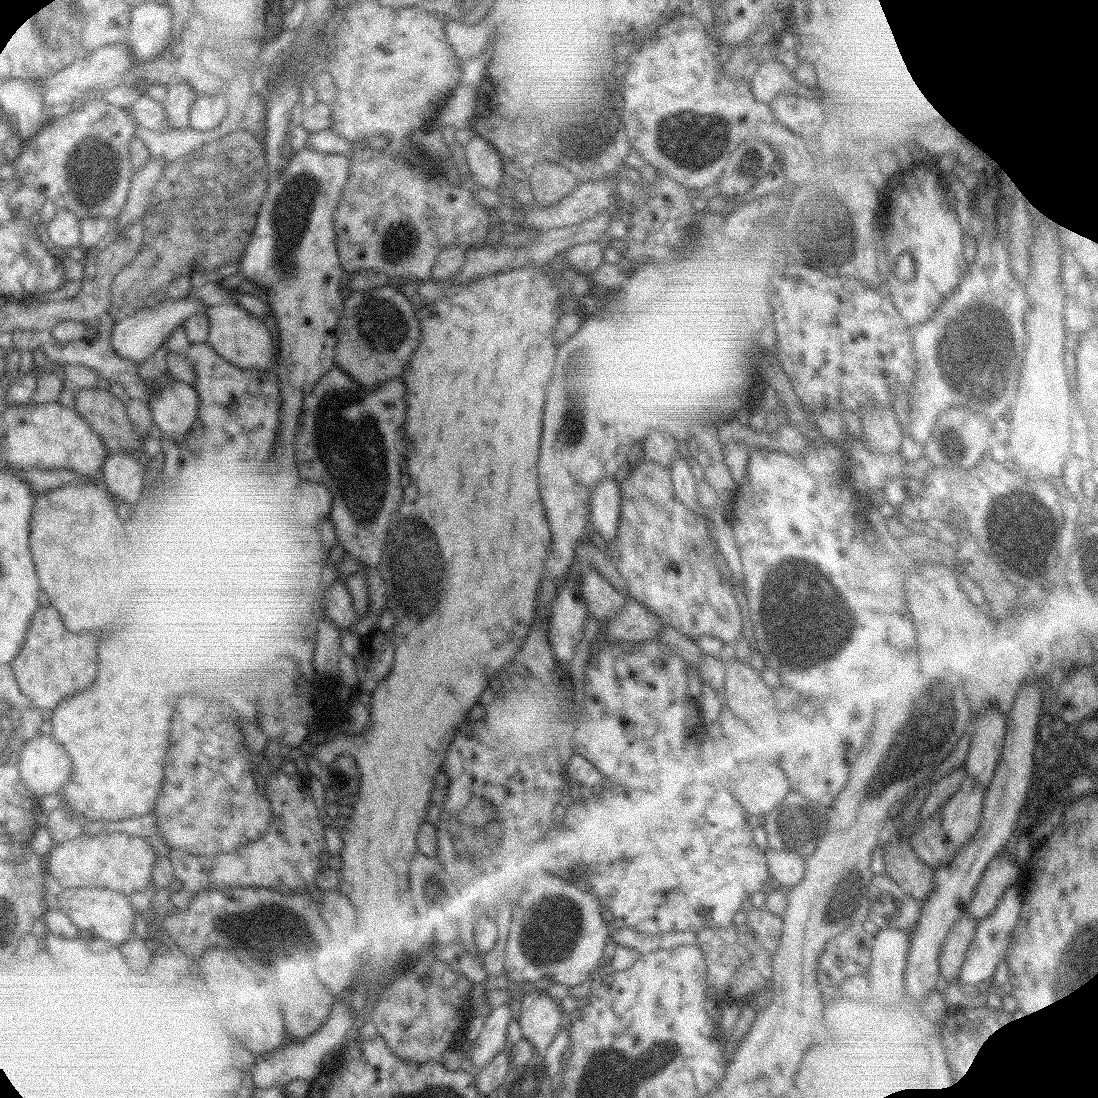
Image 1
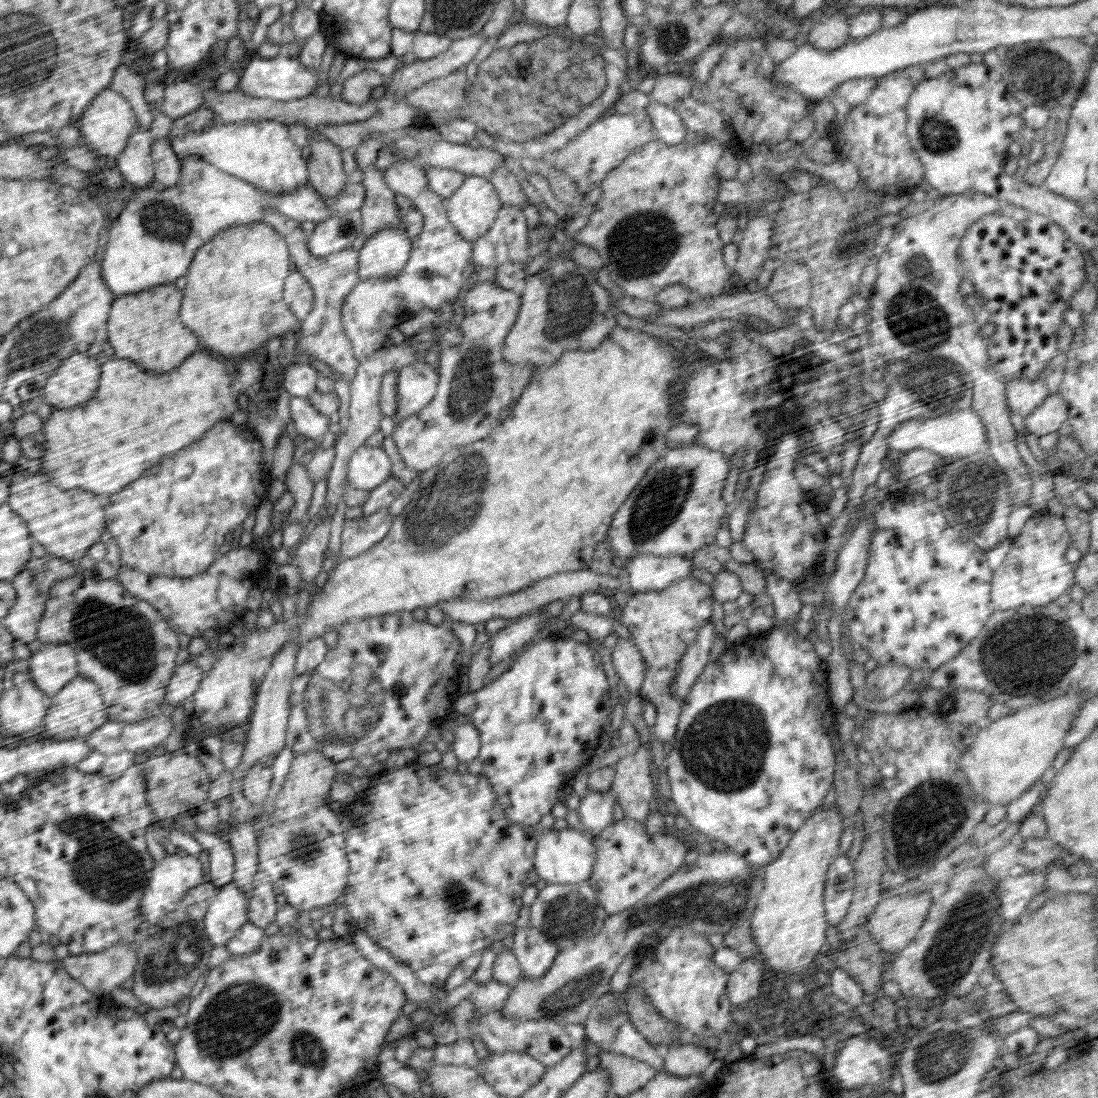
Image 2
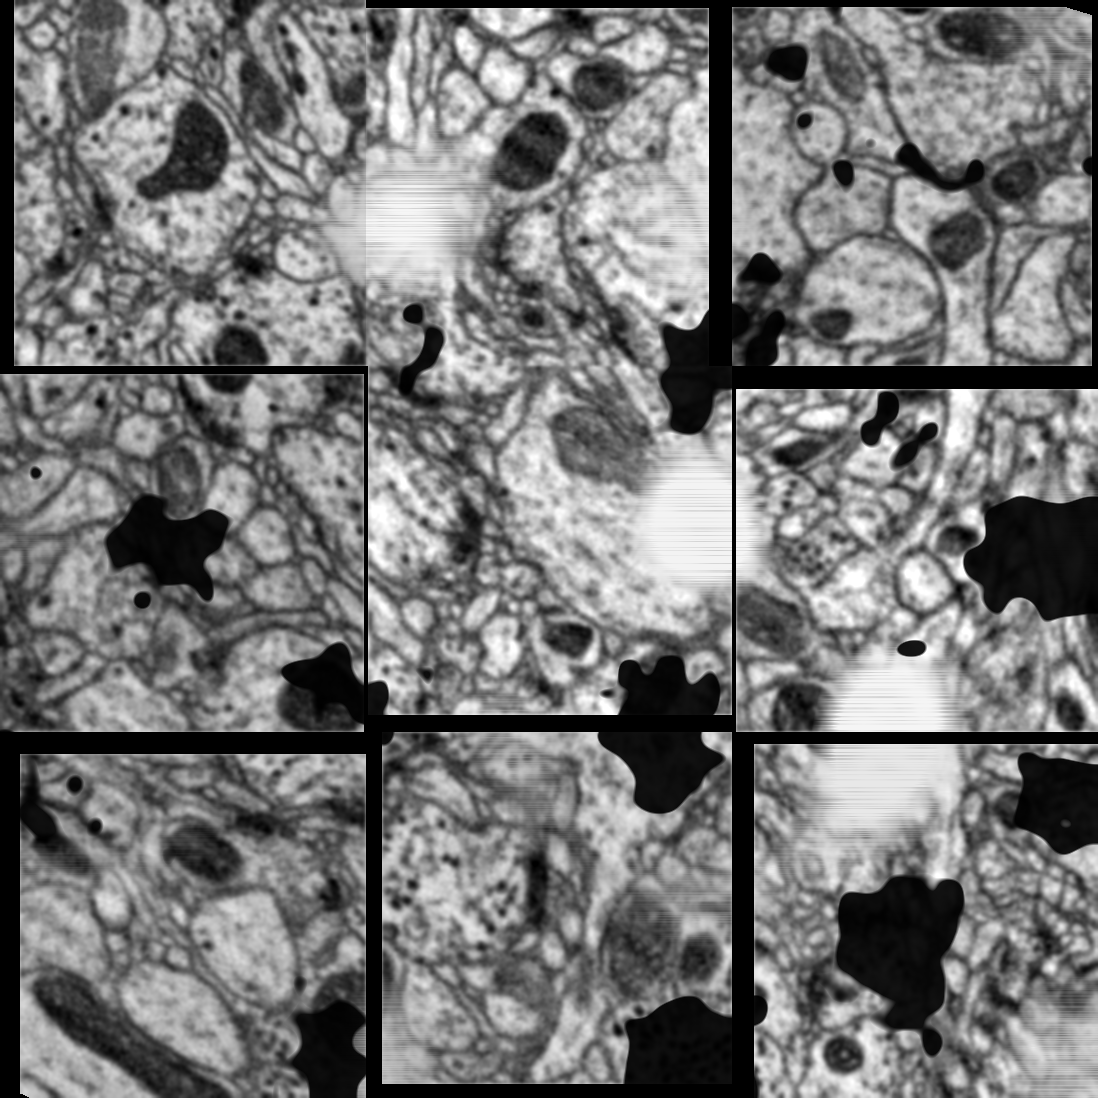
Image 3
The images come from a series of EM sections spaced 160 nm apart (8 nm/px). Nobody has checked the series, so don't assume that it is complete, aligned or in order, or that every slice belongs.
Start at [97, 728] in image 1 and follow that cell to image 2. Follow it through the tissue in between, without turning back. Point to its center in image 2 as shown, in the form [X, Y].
[136, 418]

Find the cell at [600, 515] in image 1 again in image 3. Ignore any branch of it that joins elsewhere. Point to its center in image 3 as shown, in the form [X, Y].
[502, 651]

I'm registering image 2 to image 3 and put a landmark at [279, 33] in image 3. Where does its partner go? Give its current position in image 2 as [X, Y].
[94, 957]

